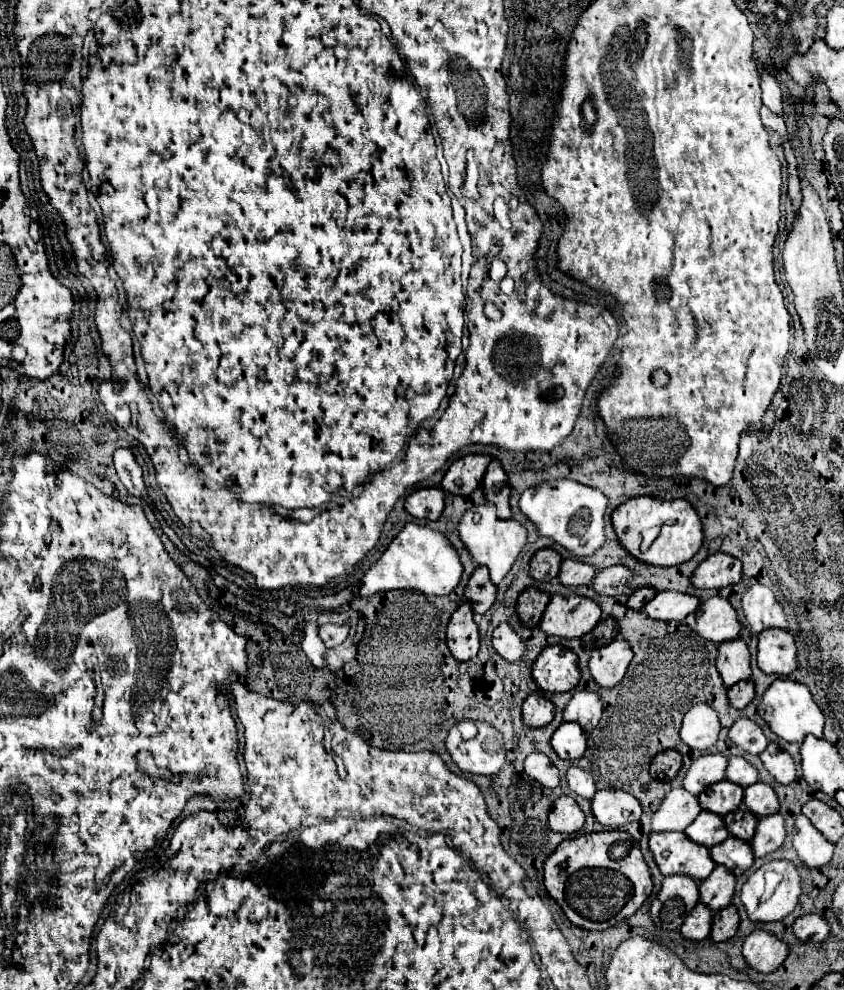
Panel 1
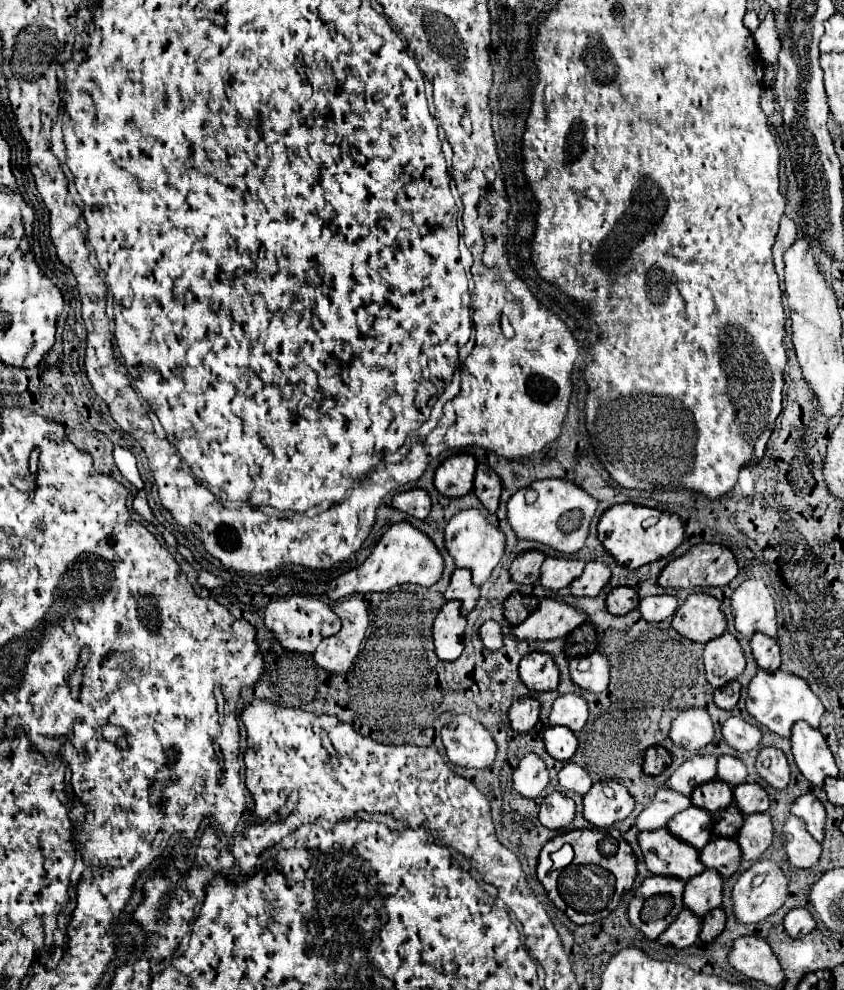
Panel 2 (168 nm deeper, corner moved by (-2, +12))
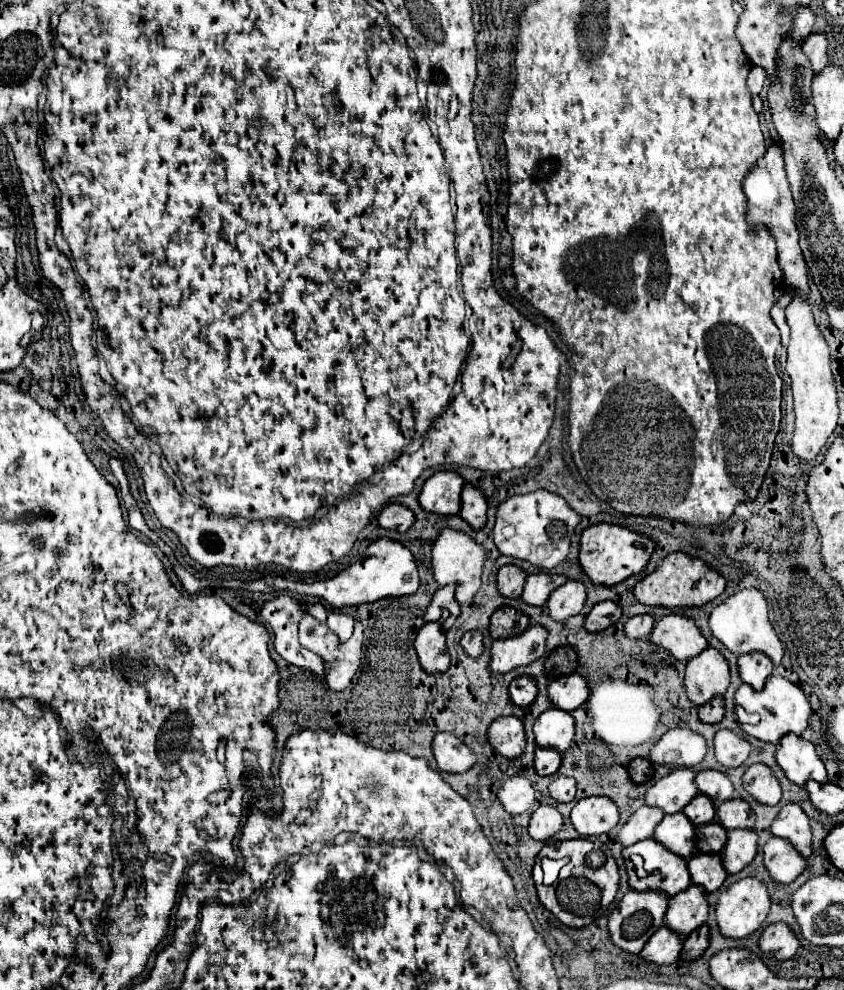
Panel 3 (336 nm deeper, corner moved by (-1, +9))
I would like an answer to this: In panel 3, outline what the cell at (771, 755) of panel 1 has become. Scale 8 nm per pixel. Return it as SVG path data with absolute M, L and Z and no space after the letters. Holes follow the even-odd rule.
M753 764L743 774L745 790L761 804L775 806L781 800L781 784L767 764Z

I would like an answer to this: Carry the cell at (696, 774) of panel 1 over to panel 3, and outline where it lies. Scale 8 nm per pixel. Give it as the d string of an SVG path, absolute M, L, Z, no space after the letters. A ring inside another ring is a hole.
M677 768L657 780L645 794L645 804L659 806L665 814L681 812L699 792L695 790L695 770Z

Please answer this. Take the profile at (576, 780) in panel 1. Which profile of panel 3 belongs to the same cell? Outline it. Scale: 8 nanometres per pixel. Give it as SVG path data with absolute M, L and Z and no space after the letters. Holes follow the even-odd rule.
M557 776L551 784L549 784L549 794L557 800L557 802L571 802L575 800L575 780L567 778L567 776Z

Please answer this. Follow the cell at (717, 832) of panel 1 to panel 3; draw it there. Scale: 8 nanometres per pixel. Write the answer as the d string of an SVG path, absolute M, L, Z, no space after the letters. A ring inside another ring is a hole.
M683 812L665 816L663 822L655 828L653 838L683 858L691 858L695 854L695 826L687 822Z

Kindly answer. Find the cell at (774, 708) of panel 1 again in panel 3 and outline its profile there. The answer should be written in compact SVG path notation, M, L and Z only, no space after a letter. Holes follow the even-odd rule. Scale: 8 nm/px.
M771 676L767 678L763 690L751 690L751 686L747 684L741 684L737 694L735 694L735 702L741 704L747 712L757 712L761 716L759 724L743 724L743 732L749 734L749 736L755 736L759 740L765 740L765 742L779 742L787 732L793 732L797 736L801 736L807 728L809 728L809 716L811 716L811 704L809 704L809 698L805 696L805 692L785 680L783 676Z

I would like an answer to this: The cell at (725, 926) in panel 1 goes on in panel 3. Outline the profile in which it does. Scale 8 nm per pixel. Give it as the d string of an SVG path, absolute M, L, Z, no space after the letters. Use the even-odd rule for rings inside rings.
M703 924L697 930L693 930L689 936L685 936L681 958L683 960L695 960L699 958L709 946L709 926Z

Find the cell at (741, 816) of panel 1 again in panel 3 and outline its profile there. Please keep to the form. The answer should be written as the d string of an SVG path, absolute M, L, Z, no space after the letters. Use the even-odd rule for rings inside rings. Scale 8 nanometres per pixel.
M719 822L697 826L695 832L697 832L697 848L701 852L719 852L727 842L727 830L723 830Z

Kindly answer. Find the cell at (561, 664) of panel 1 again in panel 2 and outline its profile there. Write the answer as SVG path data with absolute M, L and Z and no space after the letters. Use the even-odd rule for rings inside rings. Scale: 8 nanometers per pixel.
M528 653L520 661L520 681L530 691L552 691L558 687L558 669L550 655Z

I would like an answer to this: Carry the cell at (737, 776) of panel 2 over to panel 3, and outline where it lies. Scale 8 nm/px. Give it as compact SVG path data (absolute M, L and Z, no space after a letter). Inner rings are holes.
M699 770L695 784L699 792L711 796L715 802L725 802L733 798L733 792L735 792L731 778L719 770Z

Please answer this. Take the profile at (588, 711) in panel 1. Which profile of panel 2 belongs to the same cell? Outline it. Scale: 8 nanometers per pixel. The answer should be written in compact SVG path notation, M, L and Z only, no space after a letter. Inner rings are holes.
M562 695L554 701L548 725L562 725L578 733L588 719L588 703L578 695Z

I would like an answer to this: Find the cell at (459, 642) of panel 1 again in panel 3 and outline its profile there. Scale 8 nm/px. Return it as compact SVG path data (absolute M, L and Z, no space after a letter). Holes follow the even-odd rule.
M425 622L415 638L415 650L423 670L429 674L445 672L451 664L447 646L445 646L445 630L439 622Z

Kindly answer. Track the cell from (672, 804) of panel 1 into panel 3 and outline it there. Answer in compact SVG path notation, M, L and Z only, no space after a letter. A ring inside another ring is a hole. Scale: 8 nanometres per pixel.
M641 806L629 820L627 824L619 830L617 840L623 846L631 846L639 840L647 840L651 838L651 834L655 832L655 826L663 820L663 810L655 810L653 806Z

